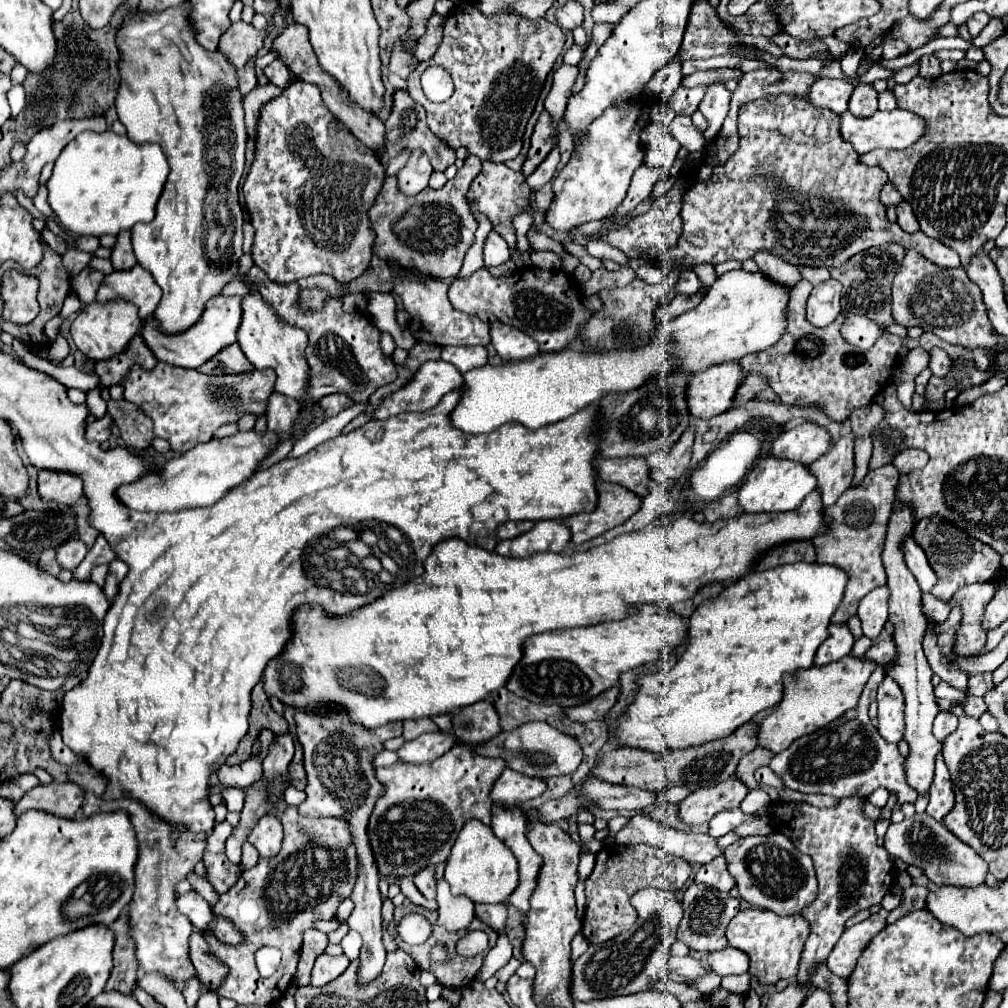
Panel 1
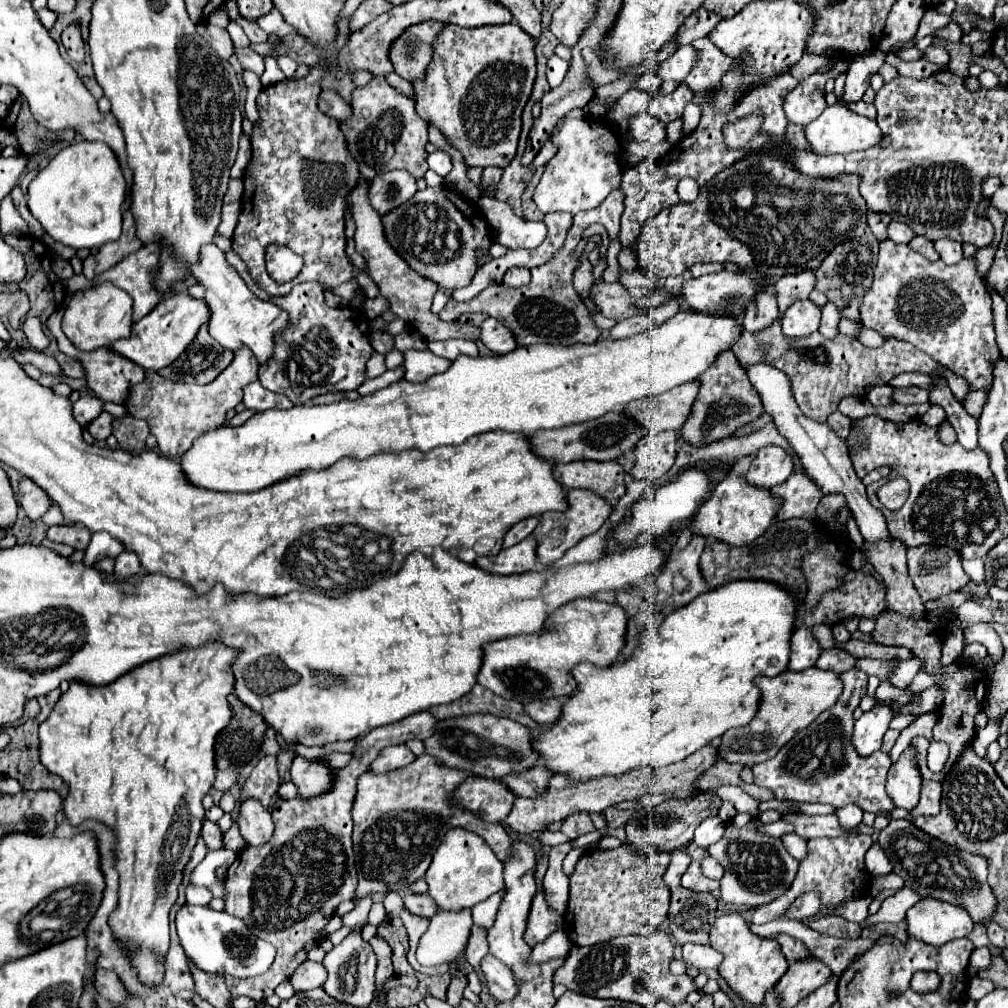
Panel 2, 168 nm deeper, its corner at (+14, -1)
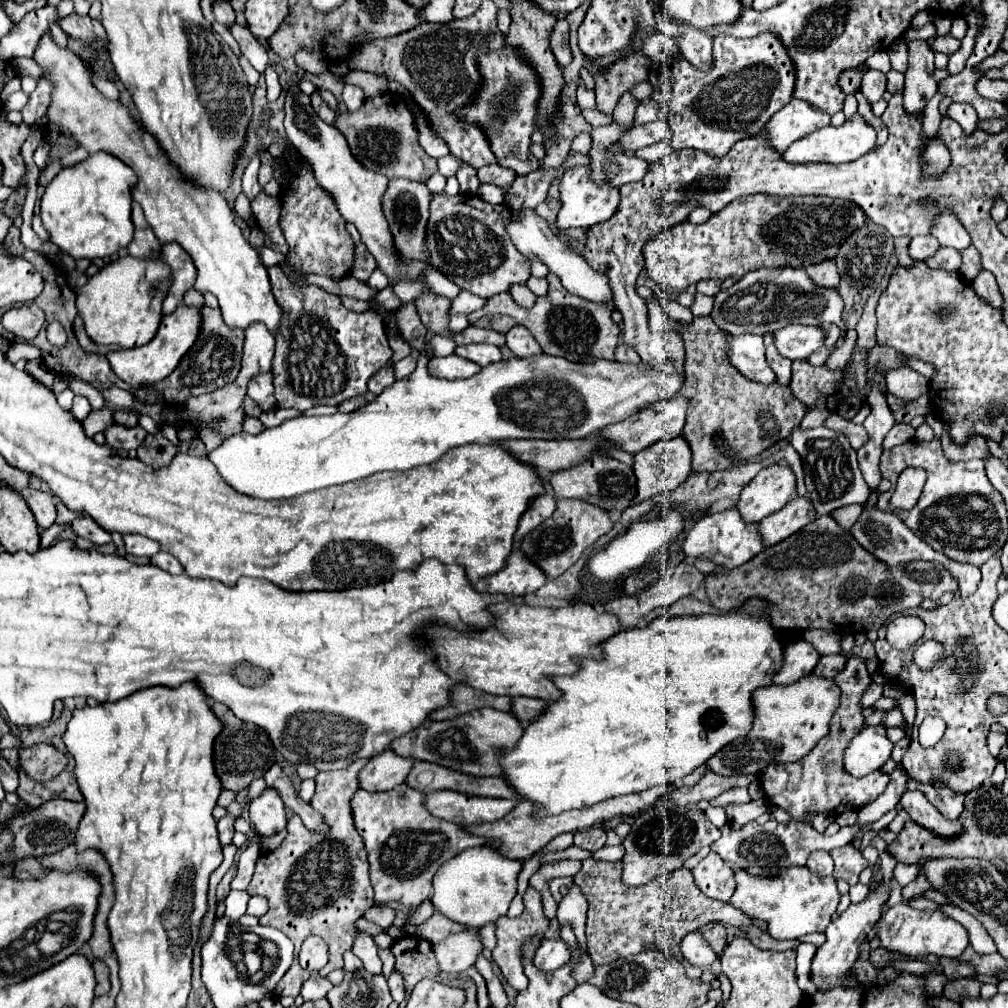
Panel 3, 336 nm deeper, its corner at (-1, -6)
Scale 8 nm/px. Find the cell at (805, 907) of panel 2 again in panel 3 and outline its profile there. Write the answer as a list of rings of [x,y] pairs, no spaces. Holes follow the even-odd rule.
[[[807,866],[791,868],[783,872],[783,876],[771,880],[735,870],[735,882],[737,890],[731,896],[731,904],[755,920],[767,922],[769,934],[777,940],[793,940],[811,932],[825,932],[841,898],[833,876],[817,876],[809,872]]]

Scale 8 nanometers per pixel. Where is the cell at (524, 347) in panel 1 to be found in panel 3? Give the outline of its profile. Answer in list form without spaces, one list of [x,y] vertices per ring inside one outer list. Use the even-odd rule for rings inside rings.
[[[513,326],[507,334],[505,334],[505,346],[517,356],[517,358],[529,358],[535,354],[541,354],[541,348],[537,344],[537,340],[531,336],[531,332],[527,332],[527,328],[523,326]]]

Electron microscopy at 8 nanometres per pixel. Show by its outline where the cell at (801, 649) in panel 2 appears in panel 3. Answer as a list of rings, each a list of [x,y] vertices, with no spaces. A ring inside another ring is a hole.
[[[797,640],[789,644],[783,650],[783,656],[785,656],[783,668],[781,672],[775,674],[773,684],[793,684],[803,676],[809,676],[821,660],[821,654],[807,640]]]

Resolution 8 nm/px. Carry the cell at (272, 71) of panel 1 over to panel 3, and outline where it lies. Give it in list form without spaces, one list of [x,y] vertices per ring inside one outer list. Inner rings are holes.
[[[233,24],[231,34],[239,42],[241,54],[251,62],[251,66],[257,72],[265,72],[265,68],[267,68],[267,48],[251,34],[251,30],[245,28],[245,26]]]

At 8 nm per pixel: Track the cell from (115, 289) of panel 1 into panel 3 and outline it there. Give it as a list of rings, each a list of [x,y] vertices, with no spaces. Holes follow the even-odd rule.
[[[175,242],[165,244],[161,248],[161,260],[171,268],[171,284],[163,300],[163,314],[171,314],[183,300],[187,288],[195,282],[195,266],[191,264],[191,256],[183,252]]]

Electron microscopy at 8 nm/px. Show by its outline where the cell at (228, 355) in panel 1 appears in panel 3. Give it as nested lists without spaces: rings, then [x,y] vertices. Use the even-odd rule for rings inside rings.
[[[203,306],[203,328],[201,328],[199,340],[195,342],[195,348],[191,348],[191,352],[183,356],[183,360],[179,362],[179,366],[175,368],[171,376],[155,384],[155,390],[163,392],[167,402],[183,402],[189,394],[201,396],[201,394],[207,394],[207,392],[213,392],[231,384],[237,378],[239,368],[241,368],[243,340],[245,340],[243,330],[227,328],[223,324],[219,310],[211,310]]]

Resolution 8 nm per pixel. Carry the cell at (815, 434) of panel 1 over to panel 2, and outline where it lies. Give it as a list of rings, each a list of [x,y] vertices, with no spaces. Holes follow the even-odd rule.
[[[764,447],[756,453],[750,469],[746,471],[746,481],[760,489],[772,489],[784,483],[794,471],[794,459],[786,455],[780,447]]]

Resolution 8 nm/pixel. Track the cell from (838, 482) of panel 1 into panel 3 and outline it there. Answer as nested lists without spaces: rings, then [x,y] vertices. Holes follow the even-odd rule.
[[[797,496],[797,498],[789,500],[781,510],[773,512],[771,516],[767,516],[761,522],[761,536],[763,536],[765,546],[773,546],[773,544],[785,540],[787,536],[795,534],[797,530],[801,530],[803,526],[813,522],[815,516],[817,516],[817,512],[809,498]]]

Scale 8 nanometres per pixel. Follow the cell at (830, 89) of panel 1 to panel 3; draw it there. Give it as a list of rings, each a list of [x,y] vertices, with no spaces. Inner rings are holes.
[[[793,98],[785,108],[781,108],[775,116],[771,116],[767,134],[771,146],[777,152],[785,152],[795,140],[801,140],[803,136],[829,124],[831,116],[827,112],[807,104],[805,100]]]

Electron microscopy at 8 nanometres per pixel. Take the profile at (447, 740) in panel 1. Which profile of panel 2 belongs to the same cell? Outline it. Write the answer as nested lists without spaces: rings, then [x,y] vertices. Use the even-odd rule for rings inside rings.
[[[396,745],[396,747],[386,747],[380,751],[380,755],[370,763],[370,773],[388,773],[392,769],[400,769],[408,763],[414,761],[412,751],[406,745]]]

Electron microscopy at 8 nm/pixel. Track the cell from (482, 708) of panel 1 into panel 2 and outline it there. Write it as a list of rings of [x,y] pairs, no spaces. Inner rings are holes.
[[[422,711],[422,713],[414,713],[406,719],[402,719],[398,723],[378,727],[358,741],[358,745],[352,749],[352,759],[346,767],[332,771],[332,787],[324,795],[316,795],[312,799],[296,797],[290,801],[278,799],[272,805],[272,819],[276,825],[272,839],[260,847],[244,847],[244,851],[238,853],[236,861],[228,869],[228,875],[226,875],[226,889],[228,889],[226,913],[244,919],[246,925],[250,929],[254,929],[254,933],[260,939],[272,943],[278,949],[278,955],[276,955],[272,967],[260,977],[254,977],[254,979],[226,977],[226,985],[228,985],[228,991],[232,993],[232,997],[248,995],[258,1003],[268,999],[274,993],[274,989],[282,981],[288,981],[290,975],[296,971],[296,967],[306,961],[308,951],[322,939],[320,933],[328,925],[332,915],[336,913],[336,907],[342,901],[354,897],[358,879],[356,879],[354,853],[352,853],[352,817],[350,817],[350,811],[352,811],[352,803],[354,803],[354,795],[356,795],[356,779],[368,771],[368,765],[370,765],[370,761],[376,759],[378,751],[382,751],[388,745],[402,745],[408,739],[426,739],[428,735],[434,733],[434,725],[436,725],[436,719],[432,719],[432,715],[428,711]]]

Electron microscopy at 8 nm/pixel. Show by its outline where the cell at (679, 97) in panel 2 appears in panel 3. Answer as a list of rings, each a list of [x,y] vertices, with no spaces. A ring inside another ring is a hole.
[[[761,32],[753,38],[733,38],[733,36],[717,36],[713,38],[713,56],[715,66],[711,72],[699,72],[687,64],[687,60],[677,58],[671,64],[671,82],[673,82],[673,100],[669,110],[669,128],[673,130],[673,148],[697,148],[713,156],[723,156],[737,140],[757,134],[769,118],[783,108],[793,98],[797,70],[795,64],[783,46],[781,38],[775,32]]]

